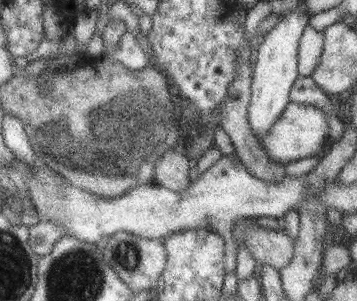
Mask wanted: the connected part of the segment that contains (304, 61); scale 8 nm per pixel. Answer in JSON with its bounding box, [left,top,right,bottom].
[298,25,324,77]

